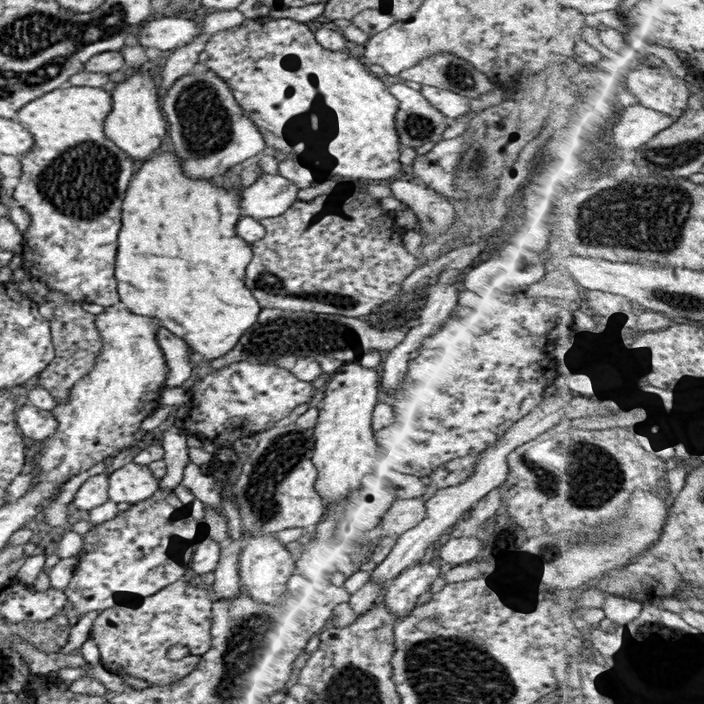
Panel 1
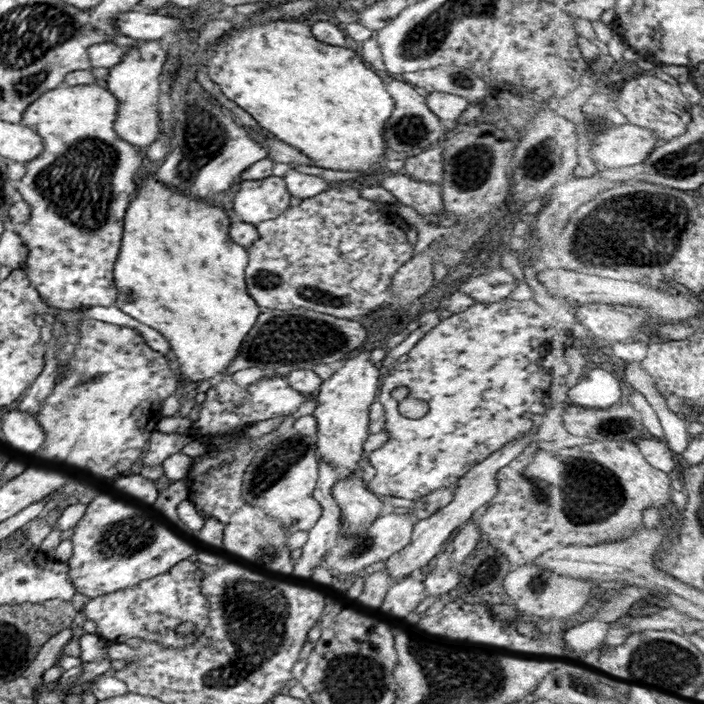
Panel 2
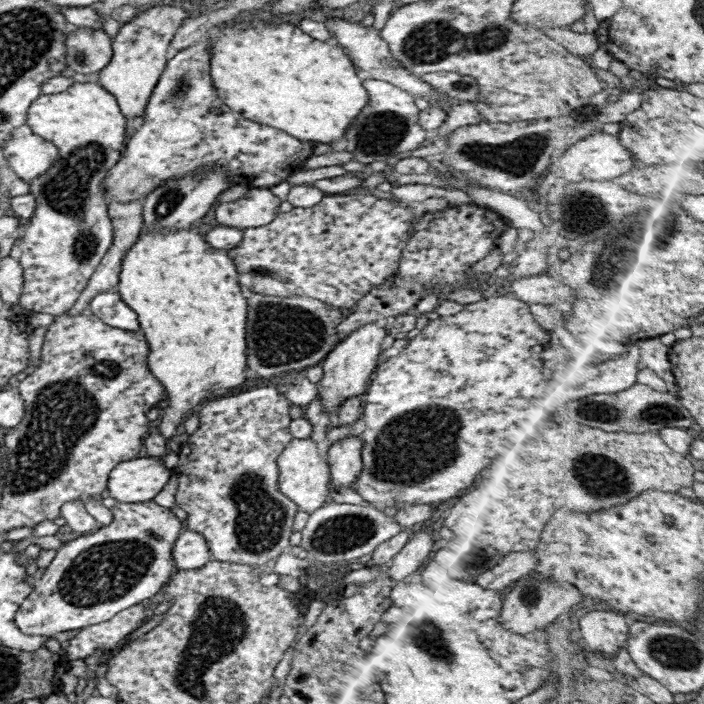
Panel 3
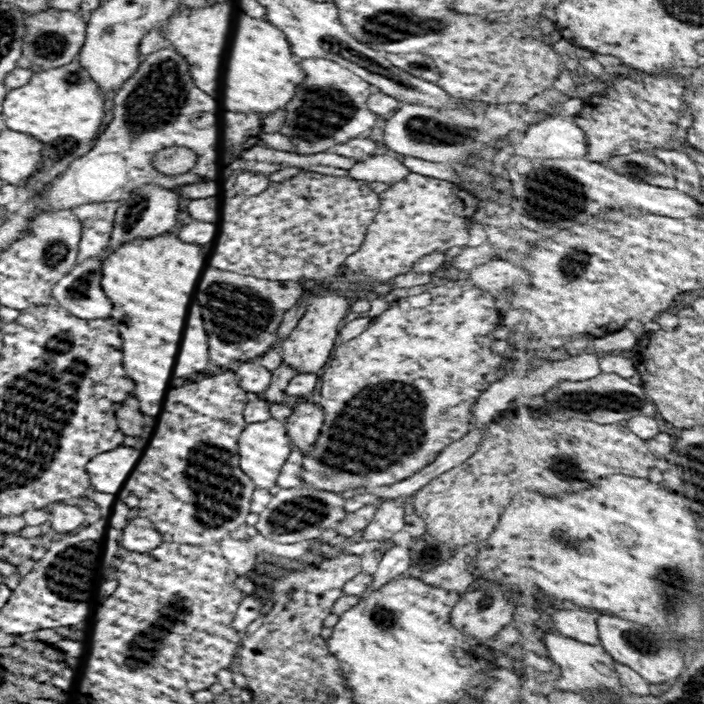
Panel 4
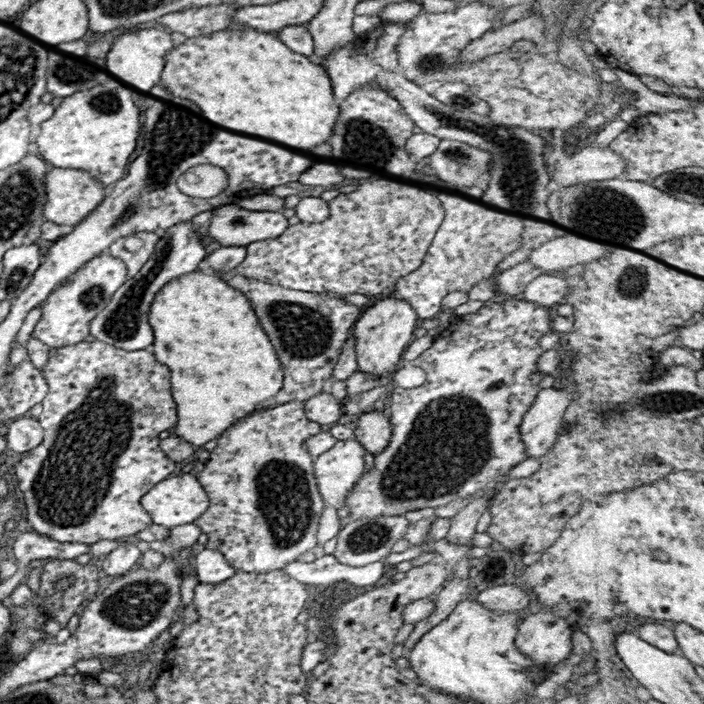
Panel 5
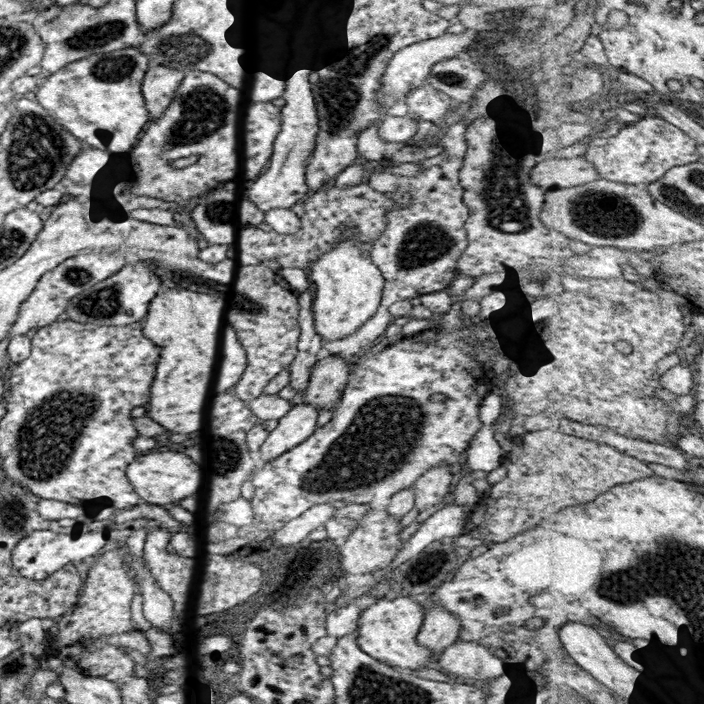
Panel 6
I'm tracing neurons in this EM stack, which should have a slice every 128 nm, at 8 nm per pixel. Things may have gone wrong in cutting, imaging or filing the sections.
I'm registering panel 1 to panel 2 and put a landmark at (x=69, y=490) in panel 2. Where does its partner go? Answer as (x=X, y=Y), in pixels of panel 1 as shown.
(x=57, y=519)

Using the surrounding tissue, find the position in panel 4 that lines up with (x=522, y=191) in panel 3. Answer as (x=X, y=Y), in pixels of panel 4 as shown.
(x=483, y=171)

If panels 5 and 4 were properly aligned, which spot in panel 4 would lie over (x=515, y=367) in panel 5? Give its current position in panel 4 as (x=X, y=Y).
(x=451, y=355)

